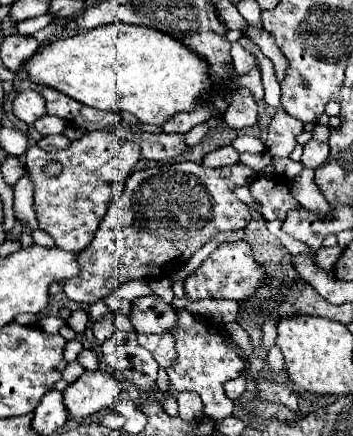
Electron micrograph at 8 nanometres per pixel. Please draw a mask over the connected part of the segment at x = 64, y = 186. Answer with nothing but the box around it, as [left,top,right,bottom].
[26,131,140,251]

